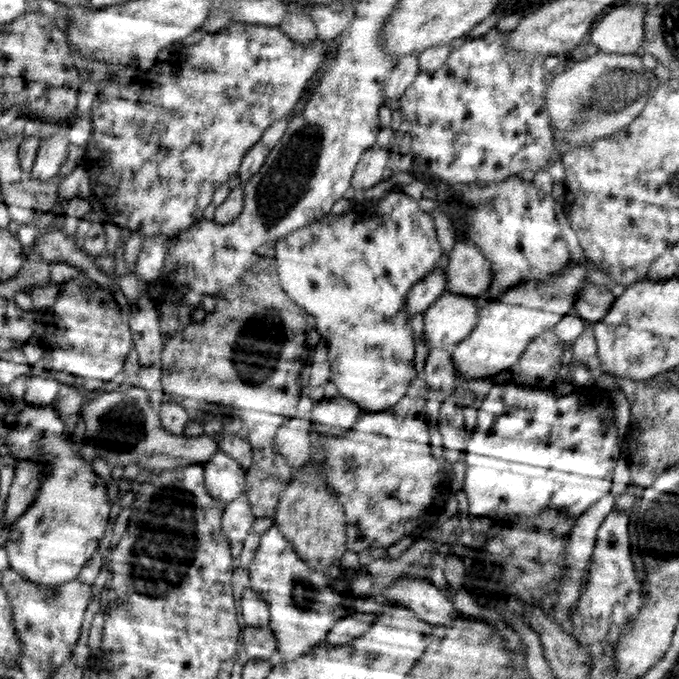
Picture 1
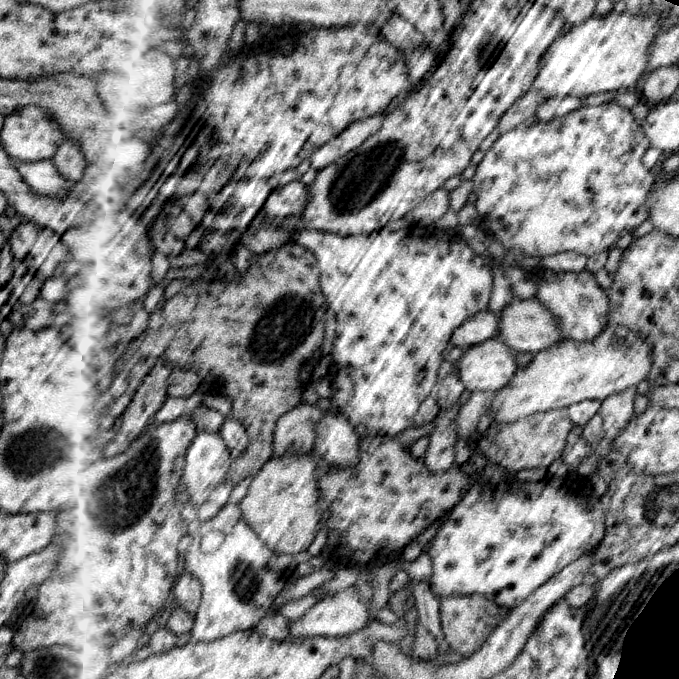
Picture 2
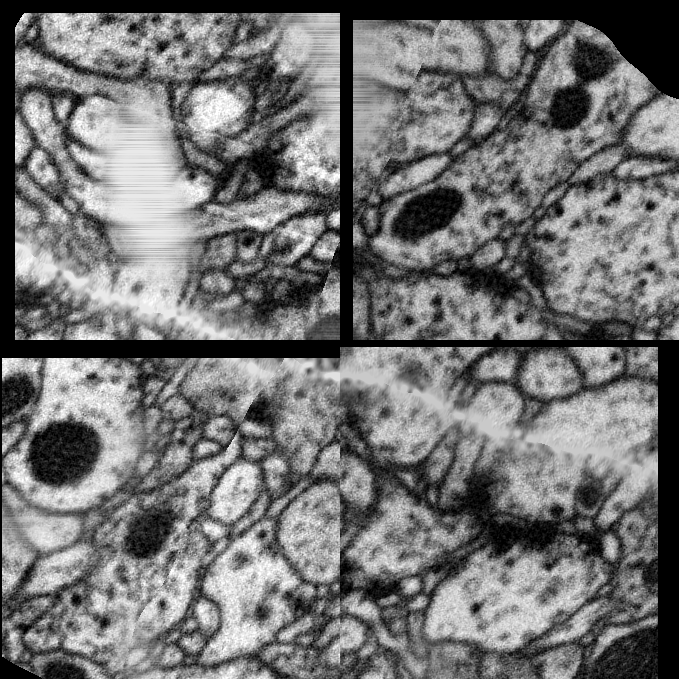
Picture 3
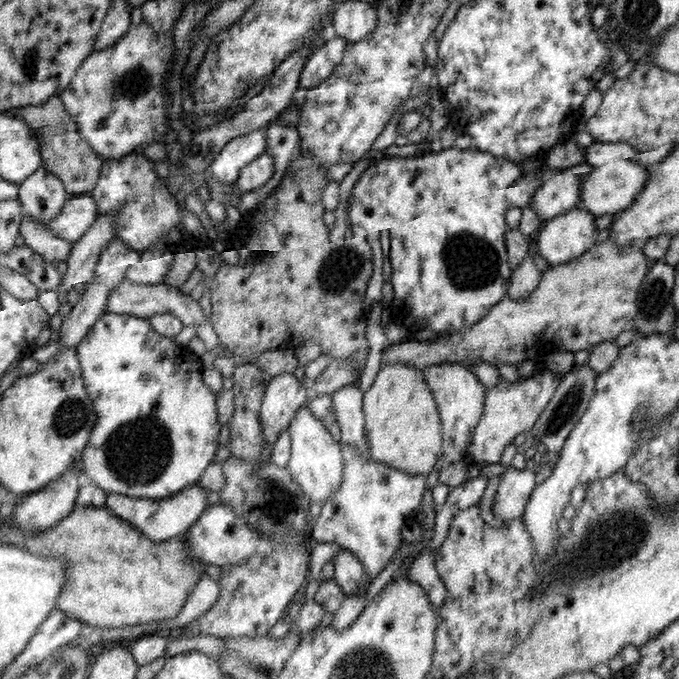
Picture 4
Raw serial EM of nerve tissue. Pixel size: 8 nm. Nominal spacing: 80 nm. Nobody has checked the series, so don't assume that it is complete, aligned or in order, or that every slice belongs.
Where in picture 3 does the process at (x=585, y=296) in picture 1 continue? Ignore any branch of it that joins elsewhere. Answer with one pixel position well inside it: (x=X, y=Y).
(x=635, y=483)

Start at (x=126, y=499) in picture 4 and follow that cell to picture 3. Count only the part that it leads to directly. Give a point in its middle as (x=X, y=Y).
(x=44, y=533)

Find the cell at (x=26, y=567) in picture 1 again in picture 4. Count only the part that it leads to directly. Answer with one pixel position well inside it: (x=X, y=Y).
(x=157, y=428)

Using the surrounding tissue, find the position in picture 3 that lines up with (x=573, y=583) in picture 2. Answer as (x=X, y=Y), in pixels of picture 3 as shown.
(x=565, y=641)

